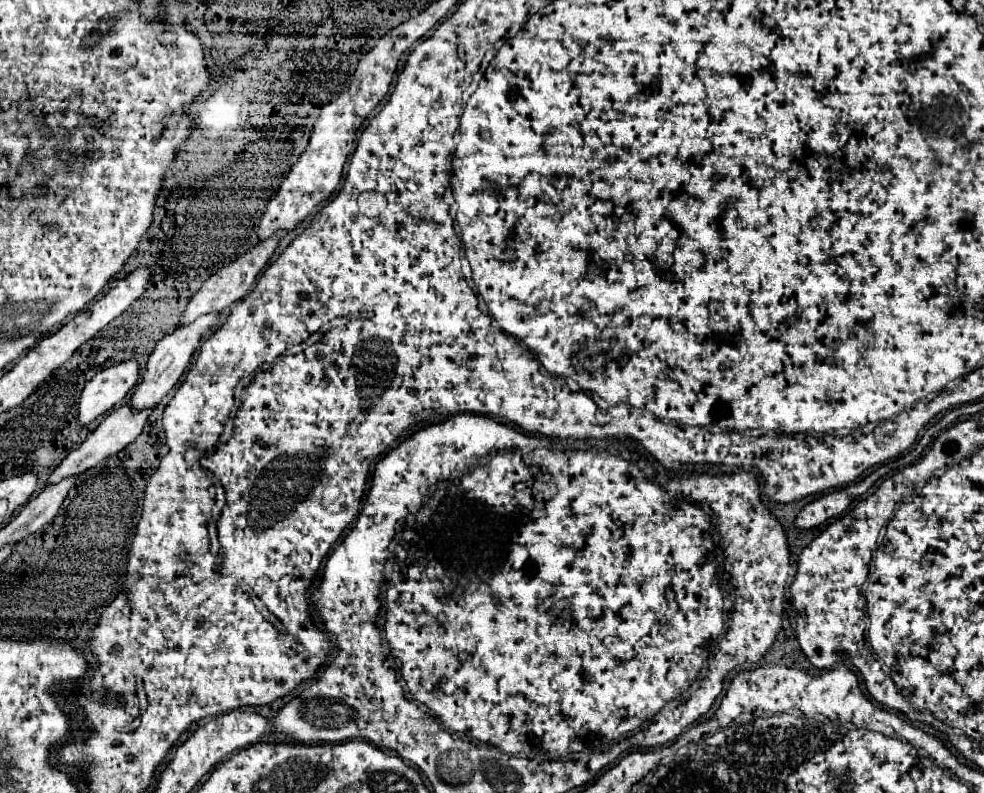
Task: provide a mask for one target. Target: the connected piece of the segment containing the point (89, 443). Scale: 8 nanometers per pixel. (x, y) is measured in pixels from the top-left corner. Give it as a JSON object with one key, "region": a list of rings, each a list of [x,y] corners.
{"region":[[[123,404],[121,408],[113,410],[113,412],[85,438],[85,442],[83,442],[81,446],[77,446],[73,452],[69,452],[69,456],[51,472],[47,484],[57,484],[57,482],[61,482],[63,478],[81,476],[81,474],[87,472],[89,468],[97,466],[101,460],[119,454],[127,444],[131,444],[131,442],[141,434],[141,430],[143,430],[143,426],[145,426],[149,414],[151,414],[151,410],[141,410],[141,412],[129,410],[129,404]]]}

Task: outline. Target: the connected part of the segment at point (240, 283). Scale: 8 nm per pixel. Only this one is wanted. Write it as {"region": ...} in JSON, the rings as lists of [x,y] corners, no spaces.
{"region":[[[275,234],[273,238],[265,240],[265,242],[259,242],[251,252],[247,252],[245,256],[237,258],[235,262],[231,262],[229,266],[221,268],[217,274],[213,274],[209,280],[205,280],[205,284],[191,296],[185,312],[181,314],[181,320],[177,326],[187,326],[191,322],[195,322],[199,316],[203,314],[209,314],[209,312],[219,312],[223,314],[225,310],[229,310],[233,304],[237,304],[241,298],[245,298],[251,290],[253,290],[253,284],[259,276],[259,272],[265,268],[267,260],[273,256],[275,248],[277,248],[277,242],[283,238],[283,234]]]}

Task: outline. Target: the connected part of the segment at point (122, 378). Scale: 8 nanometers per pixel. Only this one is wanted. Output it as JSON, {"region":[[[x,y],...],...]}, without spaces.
{"region":[[[133,360],[121,362],[95,374],[83,388],[79,412],[75,416],[77,422],[81,426],[87,426],[95,422],[99,416],[103,416],[107,410],[121,404],[125,396],[131,392],[131,388],[137,384],[137,378],[139,368]]]}

